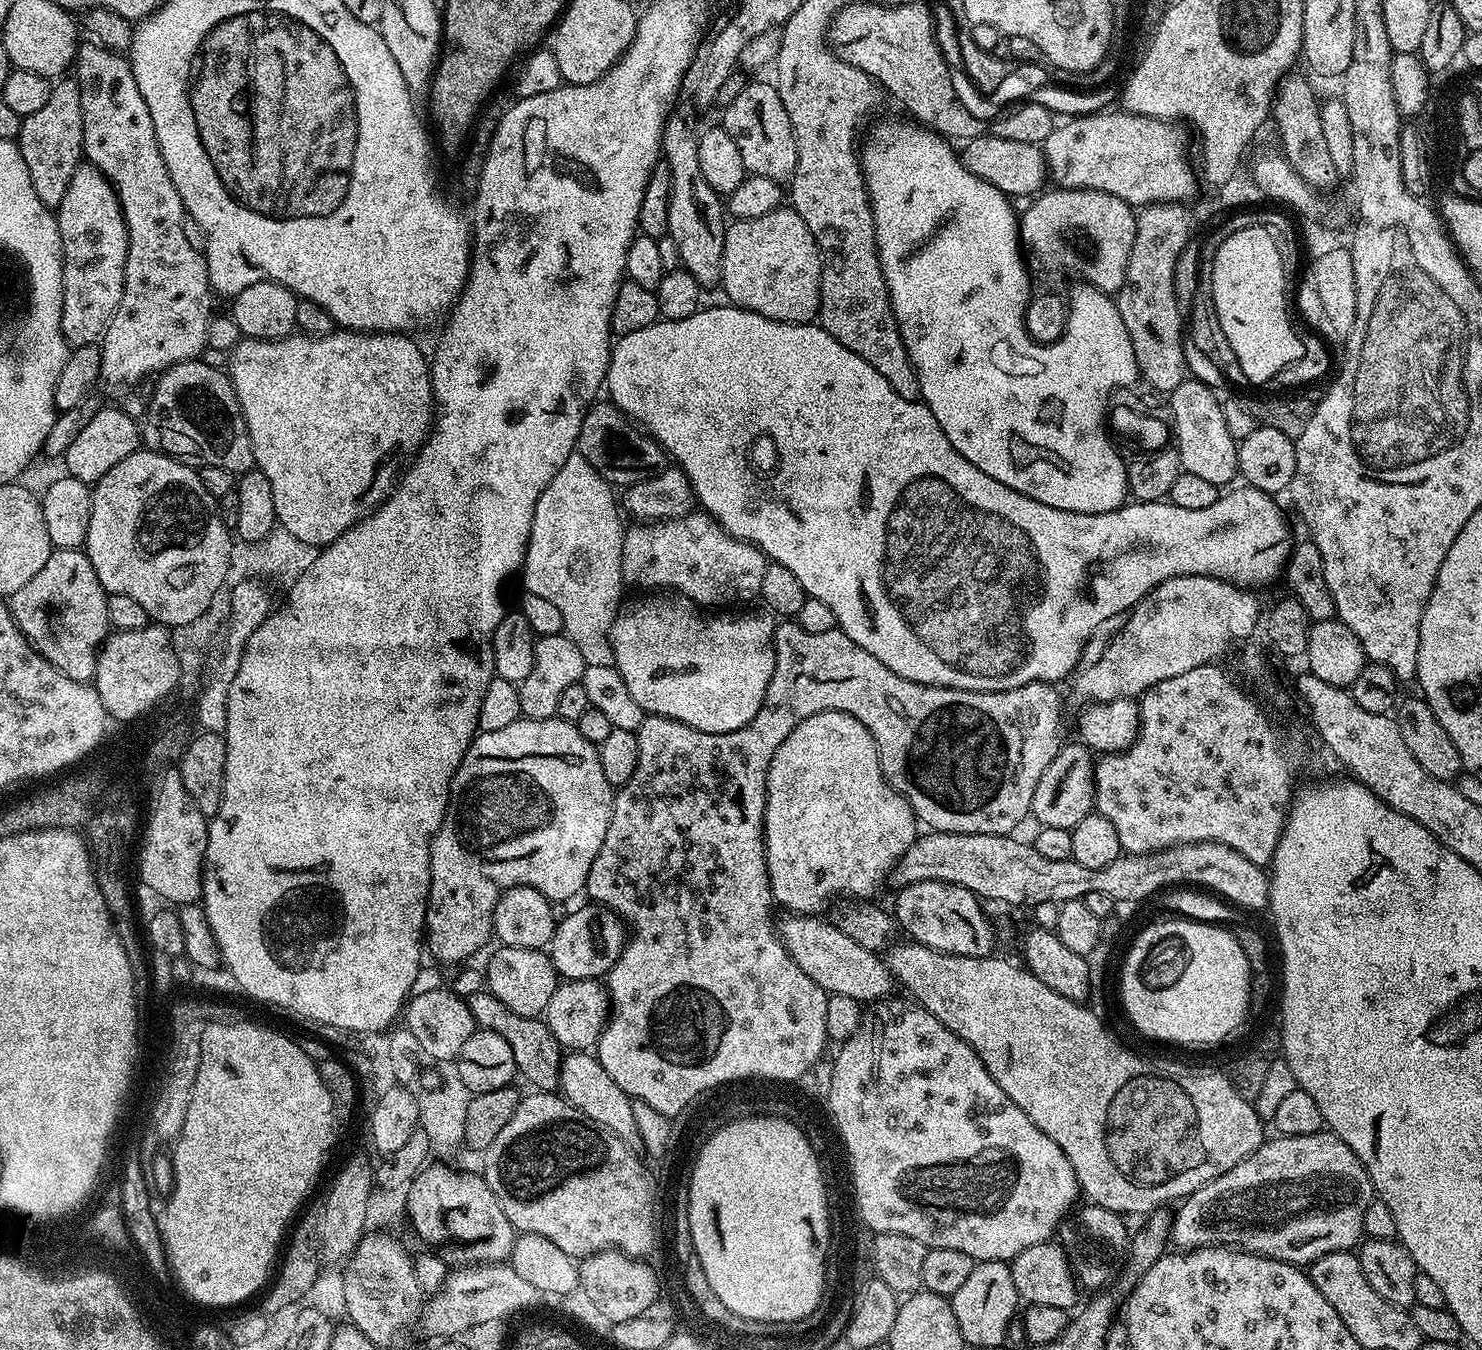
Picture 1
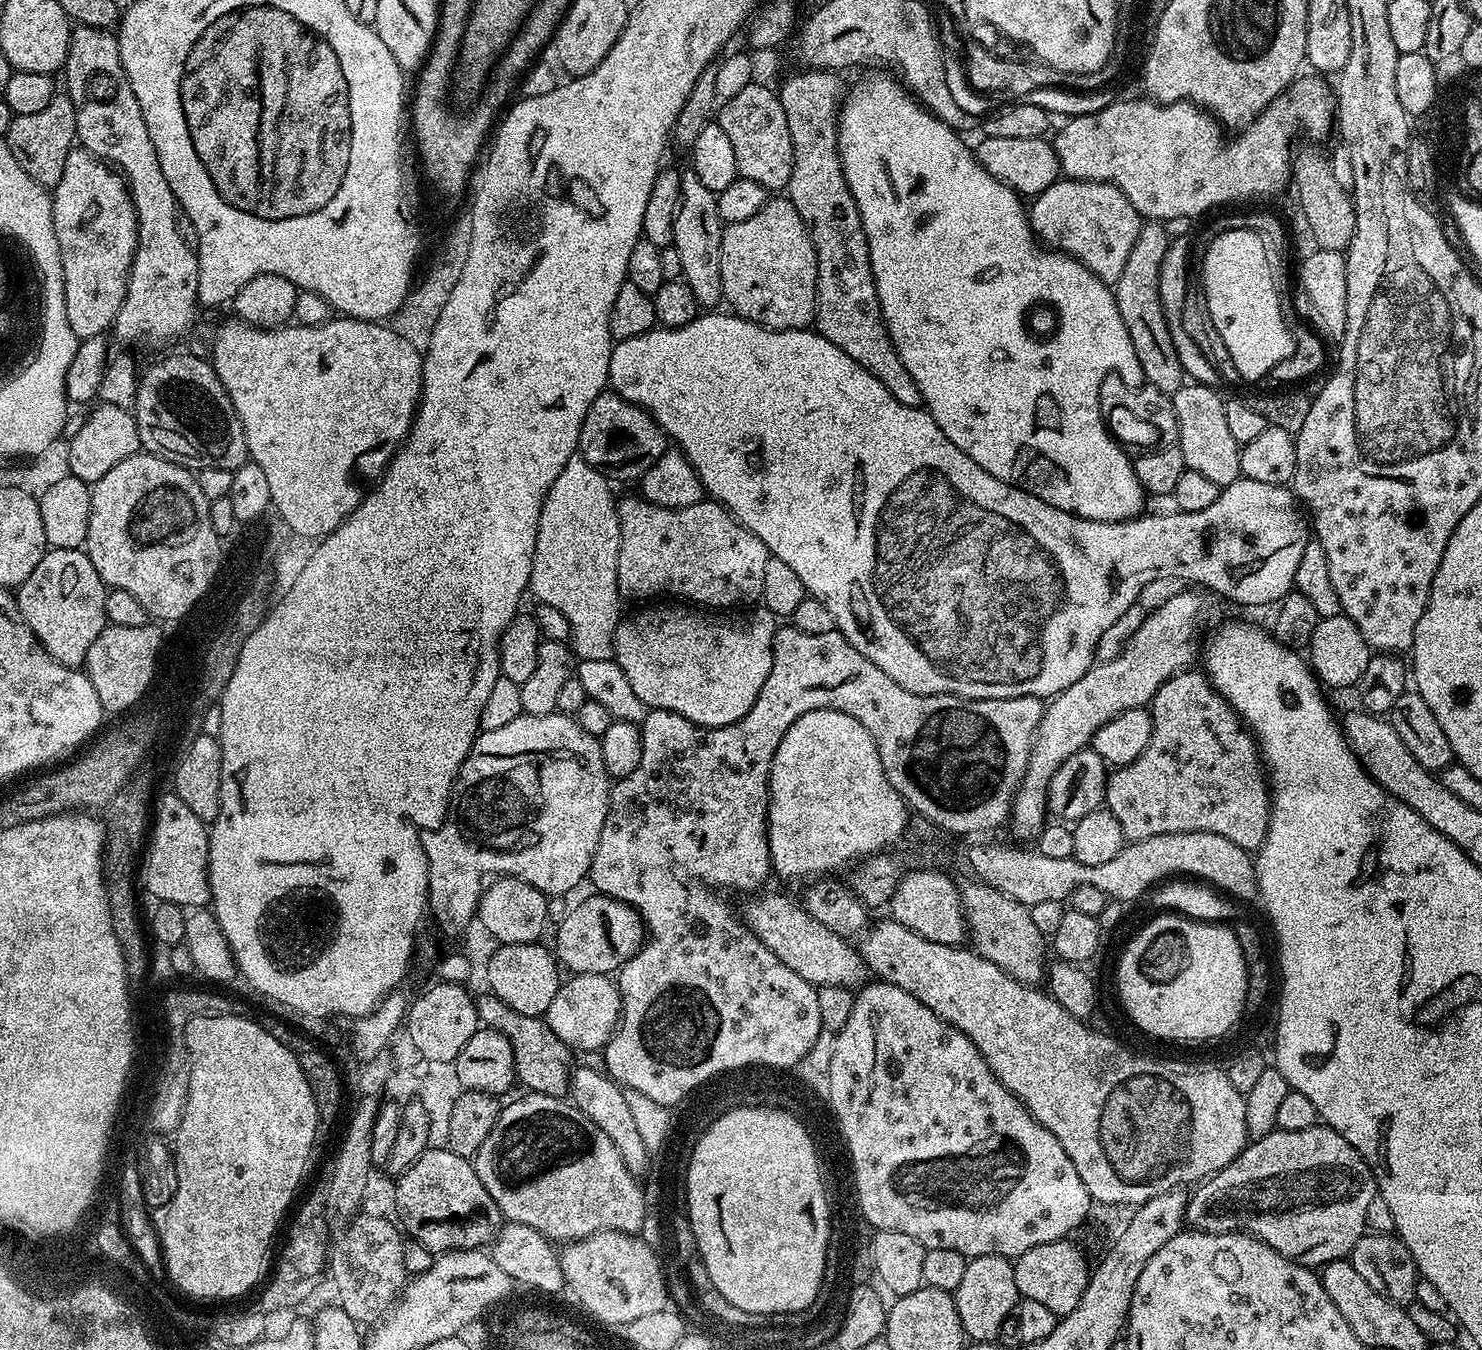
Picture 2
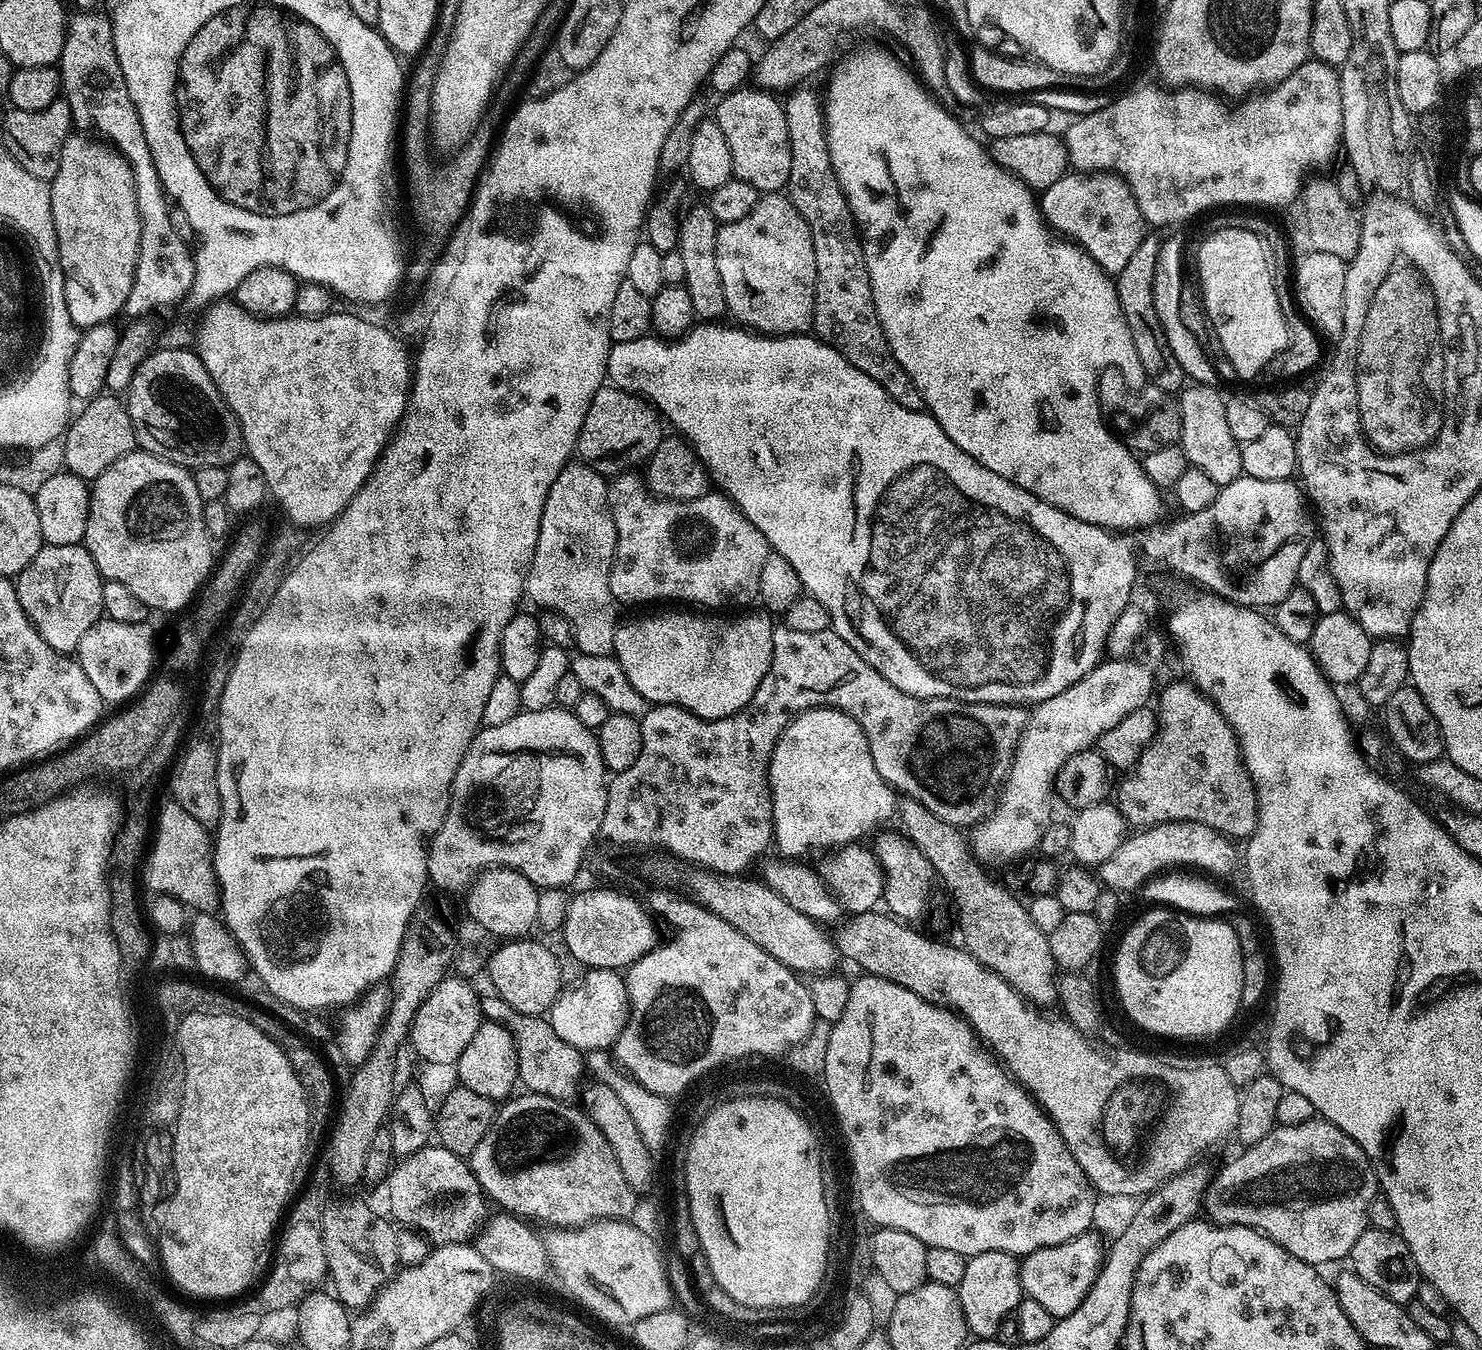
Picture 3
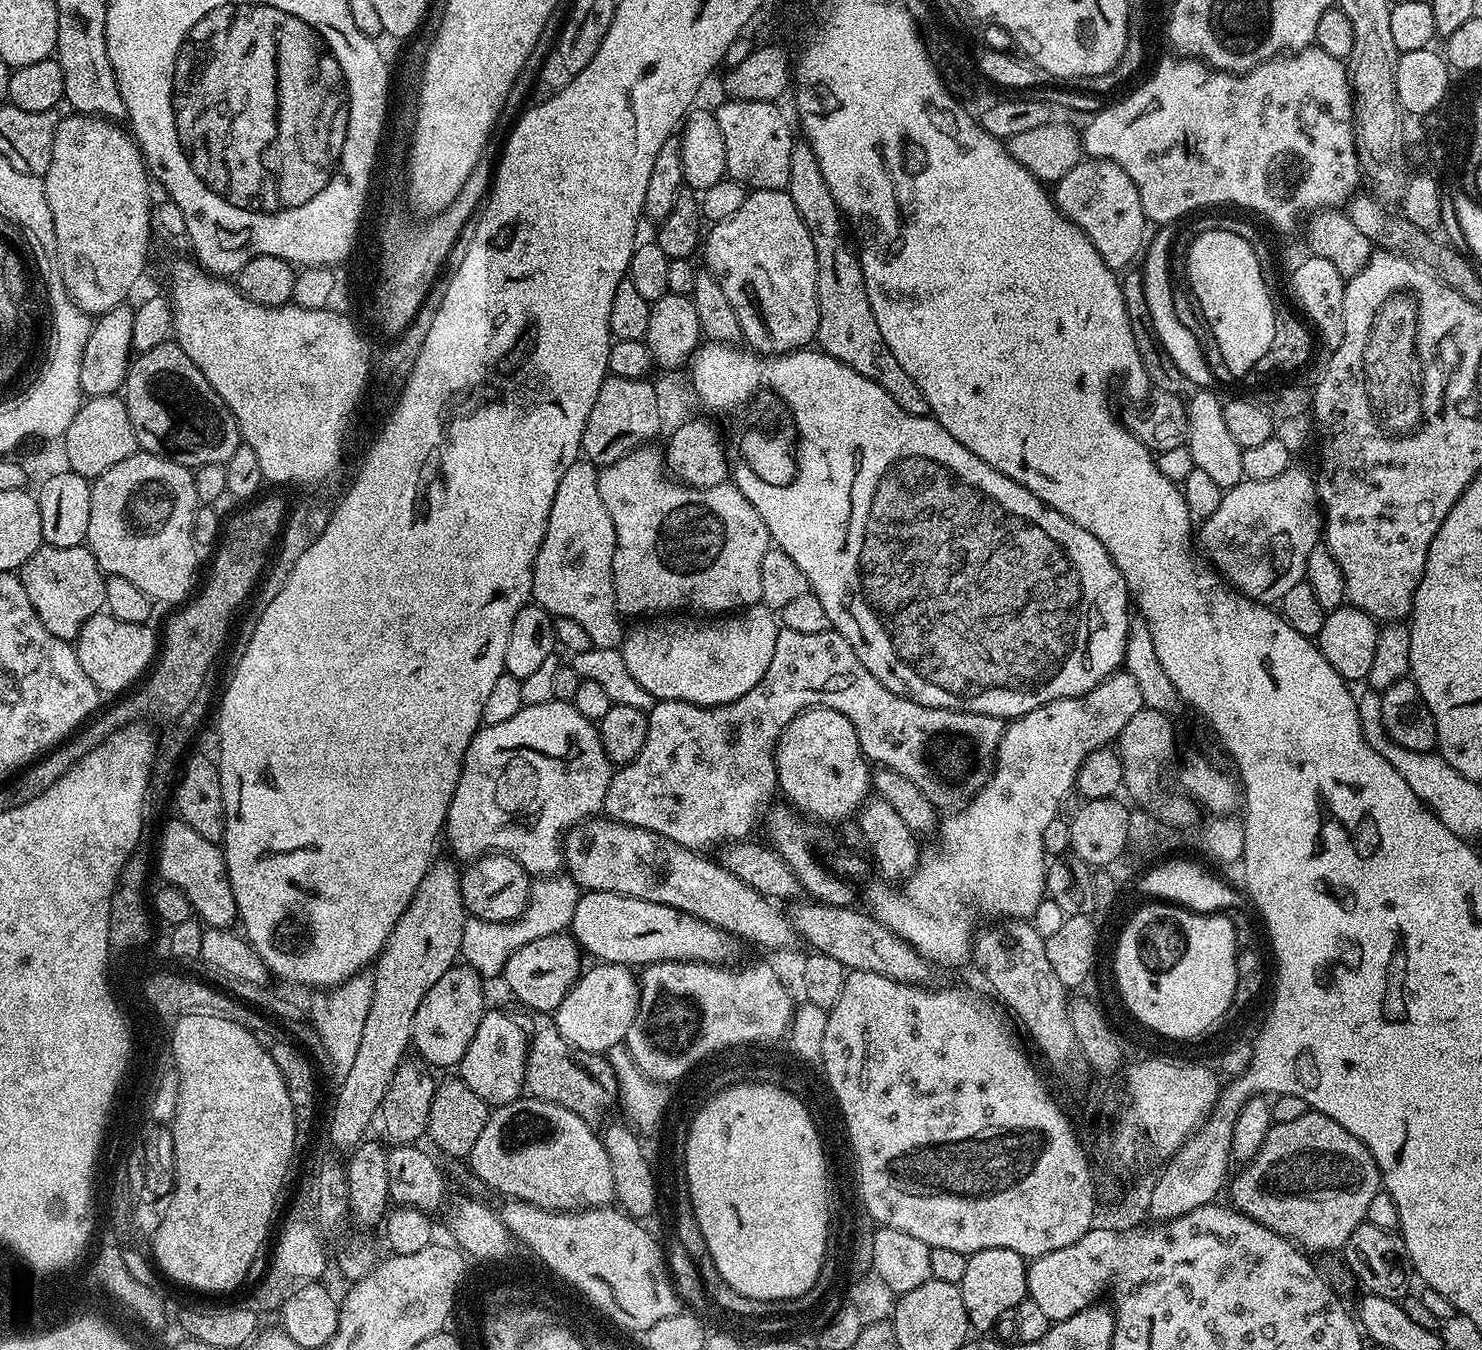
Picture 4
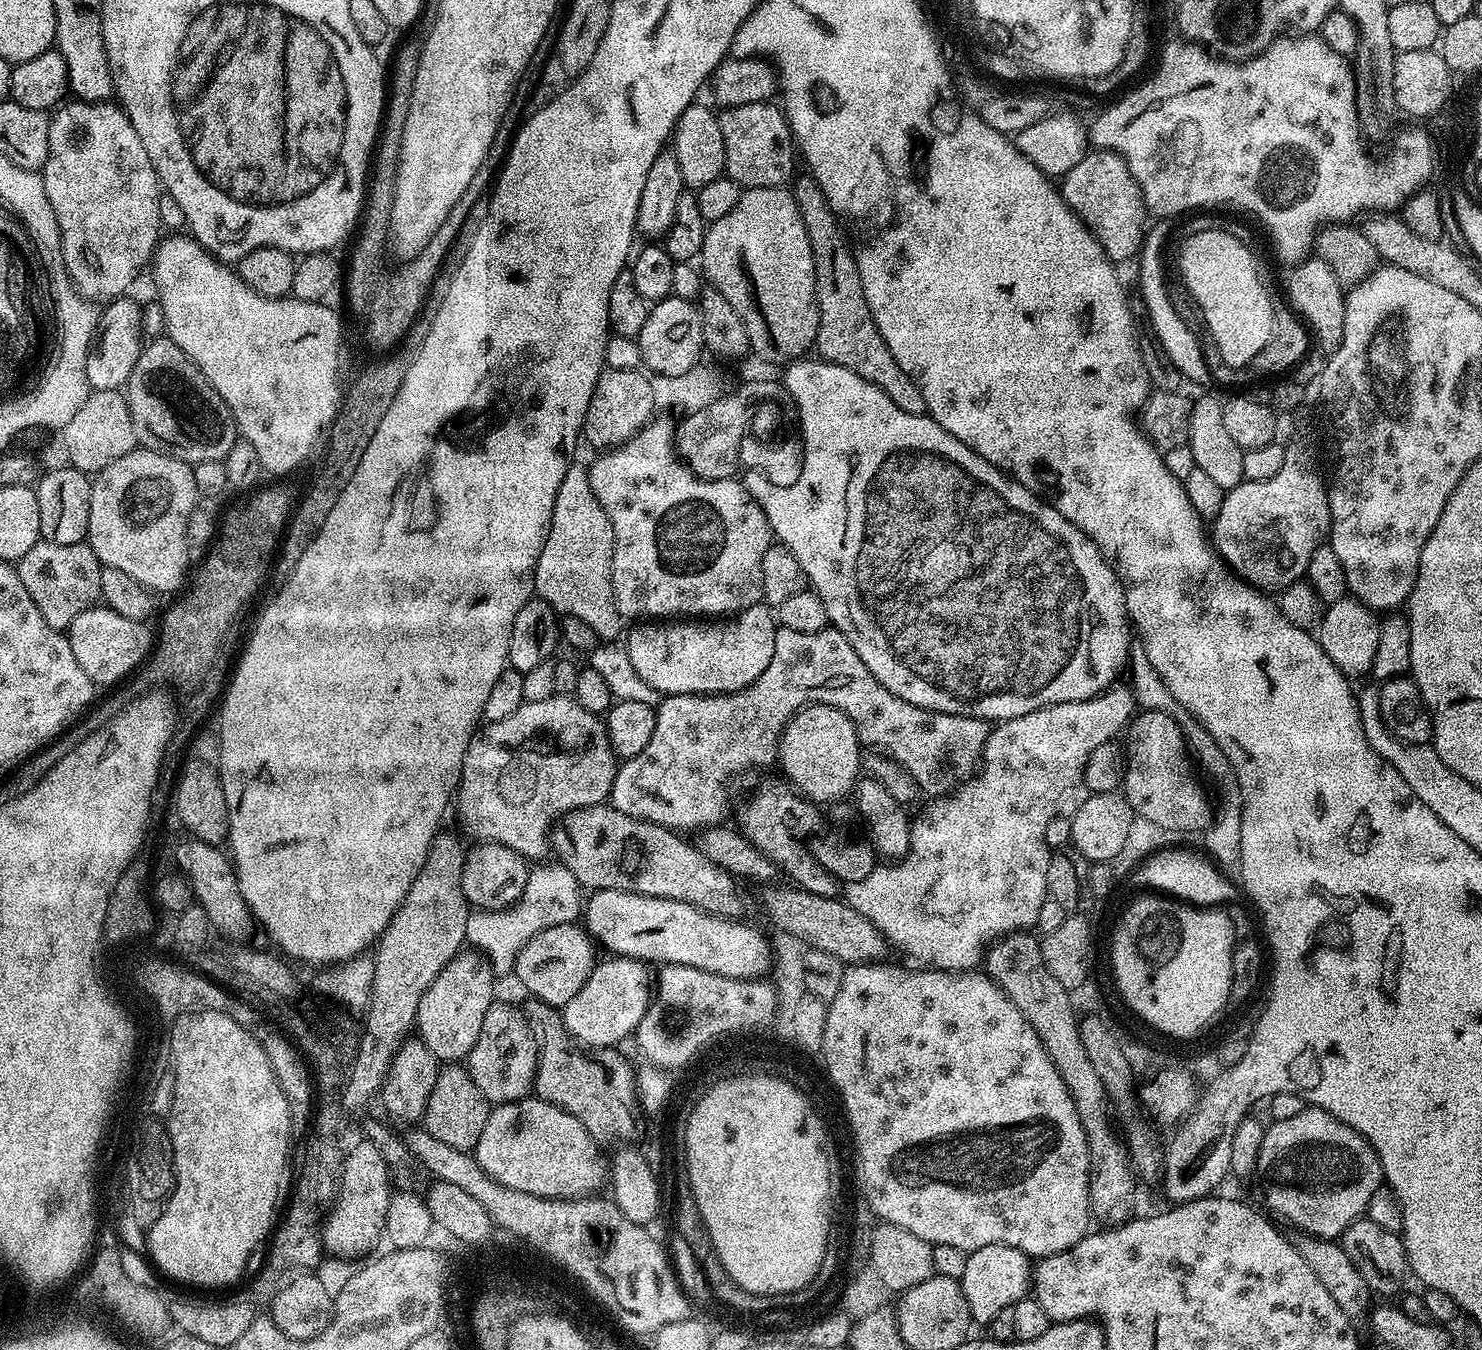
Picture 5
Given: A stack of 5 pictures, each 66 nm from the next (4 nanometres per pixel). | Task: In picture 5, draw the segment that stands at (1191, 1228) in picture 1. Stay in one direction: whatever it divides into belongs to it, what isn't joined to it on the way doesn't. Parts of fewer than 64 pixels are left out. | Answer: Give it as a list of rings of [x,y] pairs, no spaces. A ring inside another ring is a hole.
[[[1305,1106],[1302,1114],[1294,1118],[1282,1118],[1281,1120],[1272,1120],[1264,1129],[1264,1141],[1260,1157],[1256,1163],[1258,1169],[1258,1180],[1264,1183],[1264,1200],[1280,1216],[1285,1216],[1294,1227],[1300,1228],[1301,1233],[1309,1236],[1321,1236],[1323,1240],[1336,1240],[1344,1233],[1346,1226],[1350,1226],[1355,1220],[1361,1219],[1367,1213],[1370,1198],[1376,1191],[1382,1187],[1382,1173],[1380,1170],[1380,1159],[1377,1158],[1376,1152],[1368,1144],[1368,1139],[1360,1132],[1355,1132],[1349,1124],[1344,1124],[1338,1118],[1331,1116],[1326,1110]]]

